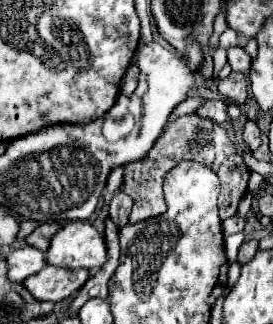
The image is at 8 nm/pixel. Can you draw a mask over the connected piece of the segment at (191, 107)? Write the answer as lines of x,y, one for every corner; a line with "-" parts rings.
189,97
187,101
183,101
177,109
175,109
175,113
171,115
171,121
175,119
175,117
179,117
179,115
187,115
187,113
195,113
203,103
205,103
207,99
203,99
203,97

